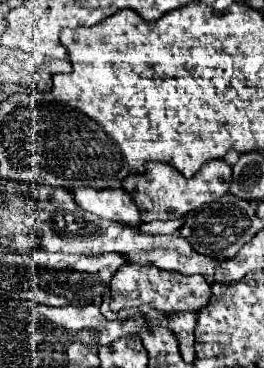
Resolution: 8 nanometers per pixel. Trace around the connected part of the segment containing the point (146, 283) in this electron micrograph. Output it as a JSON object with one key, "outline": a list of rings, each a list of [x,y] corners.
{"outline":[[[126,263],[122,265],[112,281],[110,281],[110,309],[120,311],[126,307],[134,305],[150,305],[162,313],[198,313],[198,309],[206,307],[206,301],[210,301],[210,283],[206,277],[198,275],[182,275],[174,271],[164,271],[158,269],[156,265],[136,265],[136,263]]]}

